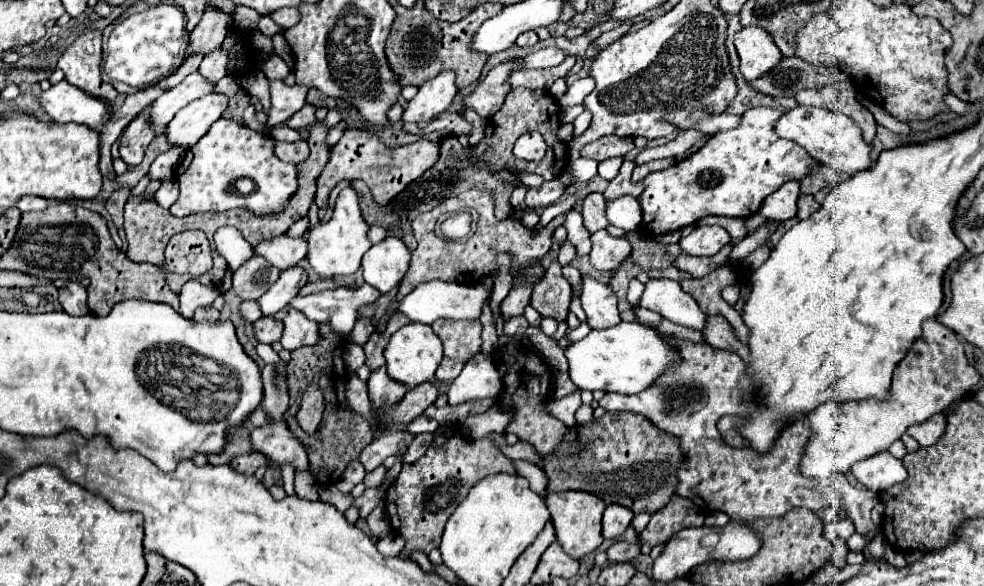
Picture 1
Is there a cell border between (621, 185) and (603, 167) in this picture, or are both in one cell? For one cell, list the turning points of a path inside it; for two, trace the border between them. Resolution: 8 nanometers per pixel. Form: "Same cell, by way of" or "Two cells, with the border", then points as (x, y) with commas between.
Two cells, with the border (610, 181), (612, 181), (618, 175), (623, 160)

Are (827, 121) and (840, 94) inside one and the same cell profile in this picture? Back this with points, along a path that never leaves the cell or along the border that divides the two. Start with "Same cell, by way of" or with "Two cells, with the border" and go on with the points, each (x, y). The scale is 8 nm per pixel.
Two cells, with the border (798, 105), (822, 107), (826, 110), (842, 112), (860, 128), (864, 140), (871, 143)

